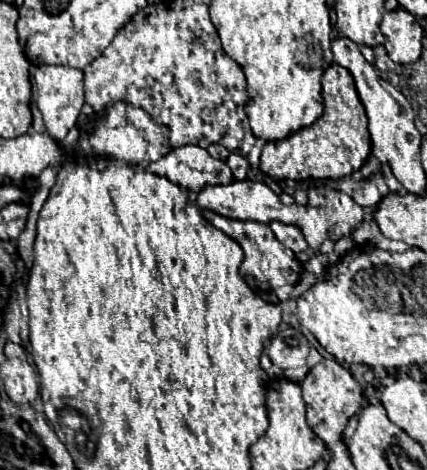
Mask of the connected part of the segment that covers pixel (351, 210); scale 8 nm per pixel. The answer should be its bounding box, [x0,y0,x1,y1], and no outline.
[309,186,367,240]

